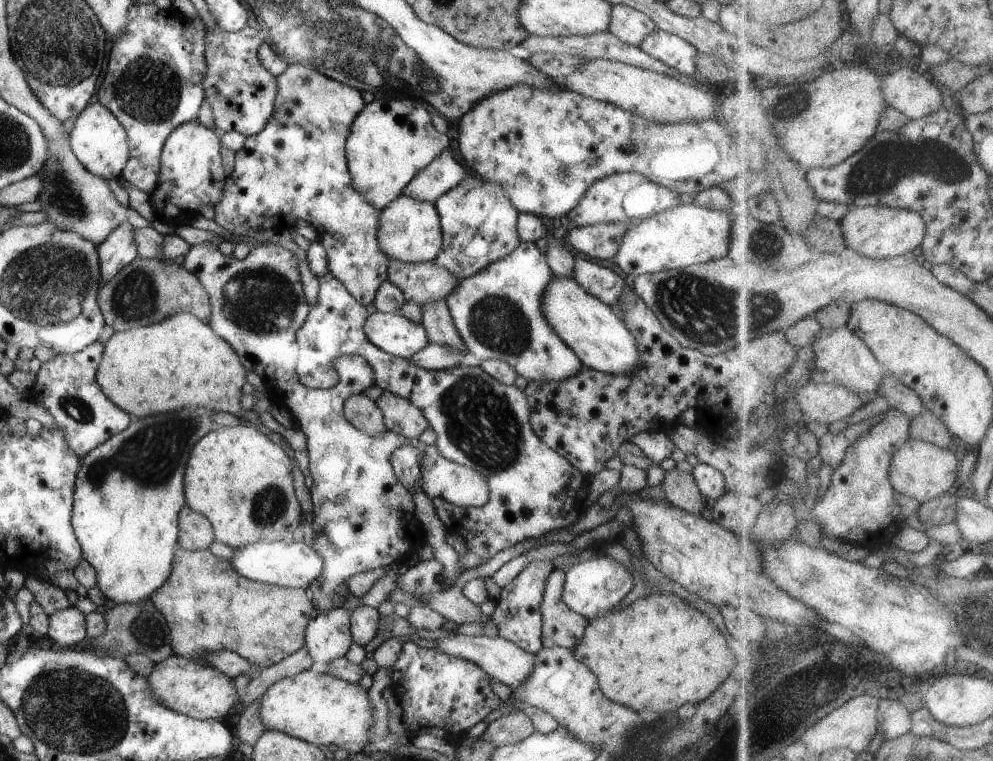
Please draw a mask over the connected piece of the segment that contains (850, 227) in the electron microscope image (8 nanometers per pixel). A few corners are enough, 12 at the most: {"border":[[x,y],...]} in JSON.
{"border":[[855,207],[841,223],[849,251],[874,259],[923,247],[920,212]]}

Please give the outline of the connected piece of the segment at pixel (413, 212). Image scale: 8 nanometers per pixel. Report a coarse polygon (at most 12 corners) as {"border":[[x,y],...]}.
{"border":[[398,196],[380,212],[388,258],[433,262],[442,252],[436,206]]}

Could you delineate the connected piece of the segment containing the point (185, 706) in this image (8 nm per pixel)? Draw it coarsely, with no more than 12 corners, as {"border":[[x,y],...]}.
{"border":[[174,654],[146,680],[164,708],[226,720],[241,701],[235,680]]}

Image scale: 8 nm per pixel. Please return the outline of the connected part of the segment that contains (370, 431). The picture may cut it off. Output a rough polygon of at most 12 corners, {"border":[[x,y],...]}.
{"border":[[363,393],[346,400],[344,417],[368,436],[387,430],[378,404]]}

